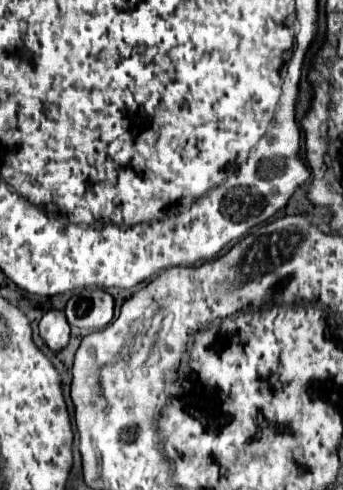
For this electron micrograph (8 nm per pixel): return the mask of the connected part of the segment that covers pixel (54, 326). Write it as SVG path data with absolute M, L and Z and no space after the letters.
M48 311L42 317L38 331L52 353L62 351L70 341L70 325L66 323L66 315L62 311Z

